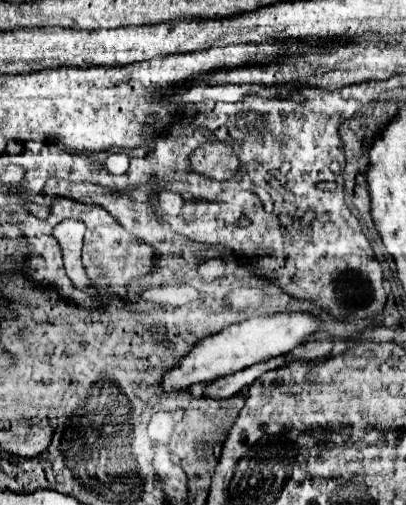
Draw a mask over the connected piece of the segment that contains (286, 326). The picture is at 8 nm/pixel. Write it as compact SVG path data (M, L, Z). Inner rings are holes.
M274 313L274 315L250 317L250 321L230 325L222 333L202 339L184 359L178 361L178 365L172 371L164 373L162 389L164 391L188 389L196 383L212 381L212 379L218 379L224 375L232 375L232 373L246 369L254 363L284 355L290 349L302 345L304 339L308 335L312 335L314 331L318 331L320 327L322 327L322 321L310 313Z

